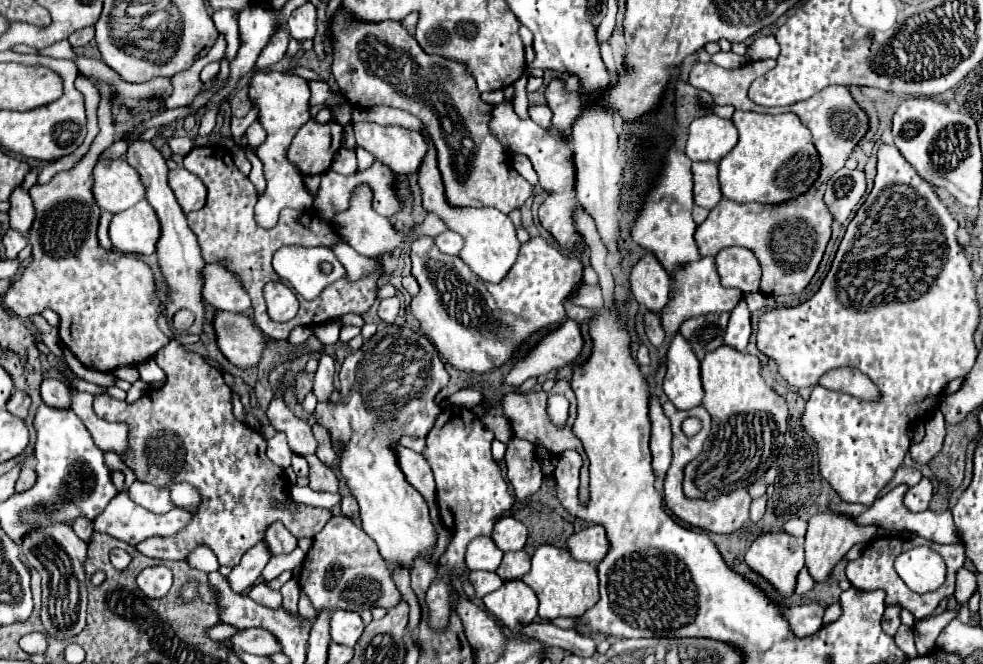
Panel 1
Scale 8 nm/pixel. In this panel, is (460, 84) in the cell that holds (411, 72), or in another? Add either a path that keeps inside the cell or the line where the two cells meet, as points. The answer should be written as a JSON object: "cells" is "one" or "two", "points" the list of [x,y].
{"cells":"one","points":[[455,89]]}

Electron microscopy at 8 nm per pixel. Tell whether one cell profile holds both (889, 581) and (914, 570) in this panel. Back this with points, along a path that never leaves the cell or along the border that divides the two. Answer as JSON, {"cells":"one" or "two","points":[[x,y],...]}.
{"cells":"two","points":[[894,564],[894,568],[896,569],[898,576],[904,581],[904,584],[908,585],[908,588],[910,590],[913,590],[918,594],[932,592]]}

